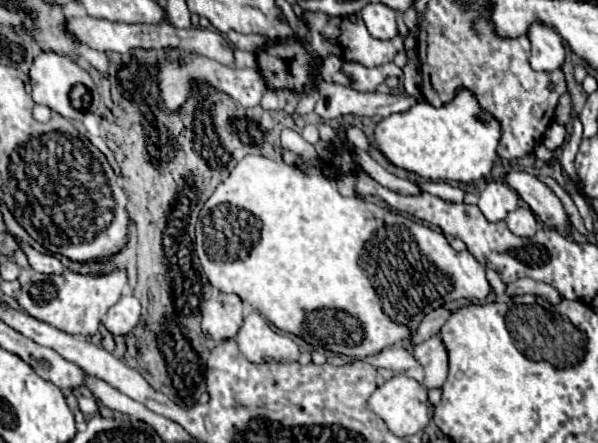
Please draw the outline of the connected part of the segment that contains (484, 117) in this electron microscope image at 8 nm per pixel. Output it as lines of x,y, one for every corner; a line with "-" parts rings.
462,90
446,106
436,108
428,102
418,102
406,114
380,120
374,130
374,144
388,162
424,180
470,184
490,174
496,160
498,136
498,120
478,108
472,92

